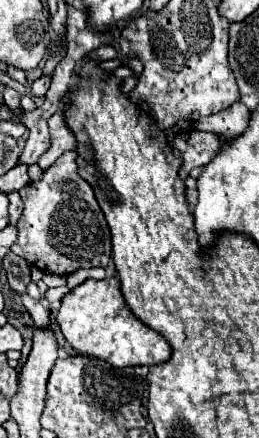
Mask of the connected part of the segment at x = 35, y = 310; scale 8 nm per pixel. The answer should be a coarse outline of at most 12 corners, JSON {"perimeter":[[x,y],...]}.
{"perimeter":[[22,293],[24,307],[28,309],[34,325],[46,329],[48,309],[40,301]]}

